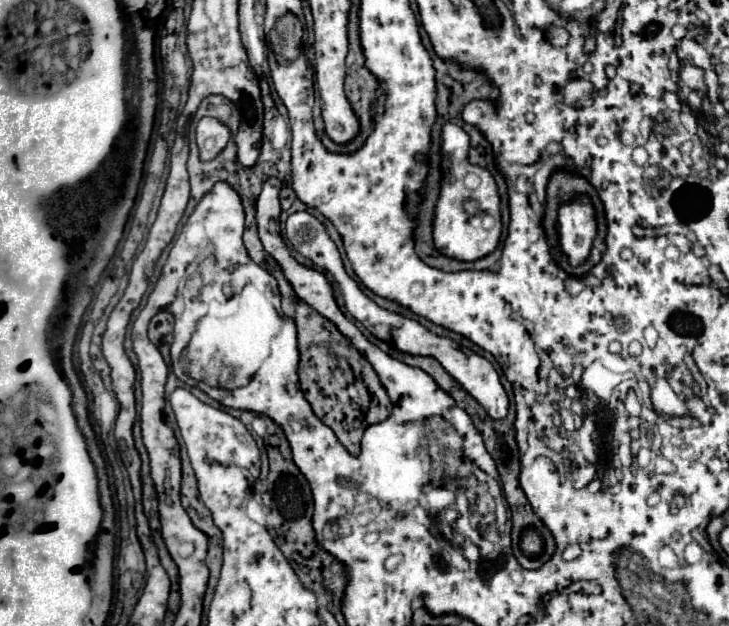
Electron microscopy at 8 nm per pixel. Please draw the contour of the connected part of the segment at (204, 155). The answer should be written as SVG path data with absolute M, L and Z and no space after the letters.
M202 118L196 127L196 144L200 151L202 161L214 159L216 154L220 153L230 140L230 128L222 124L216 118Z

